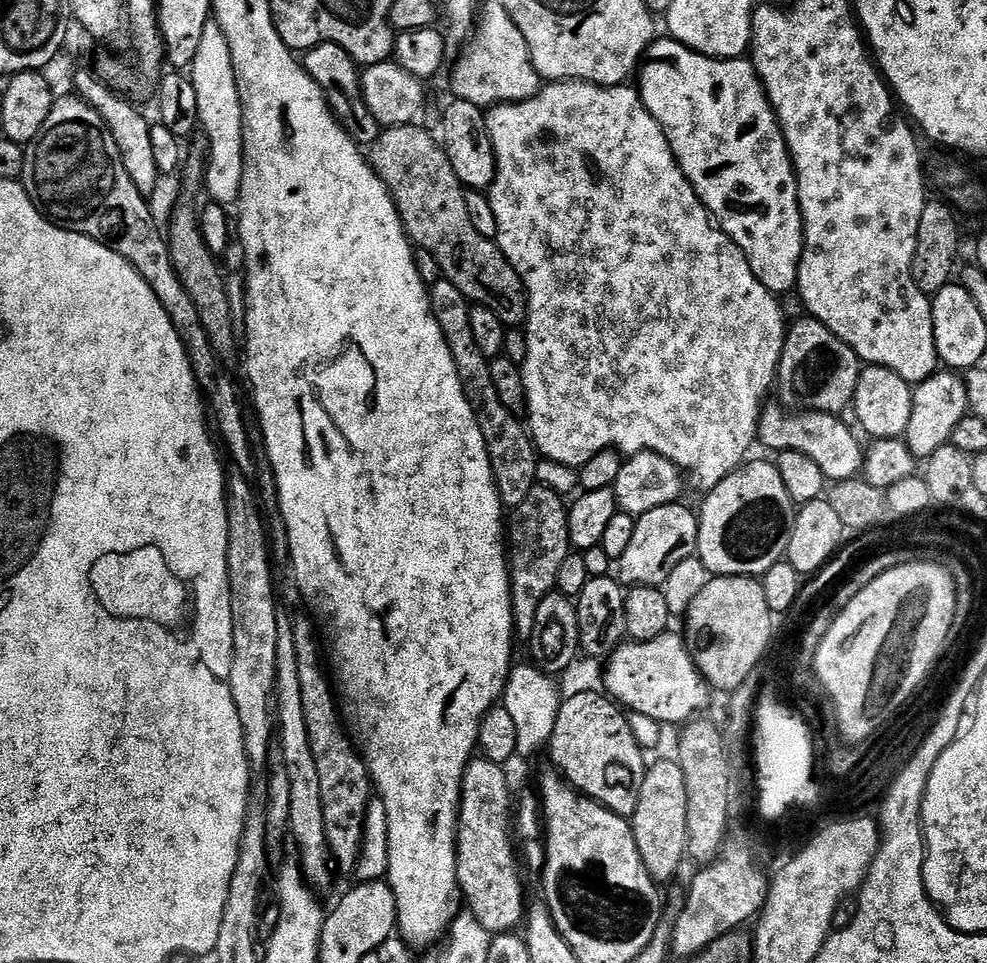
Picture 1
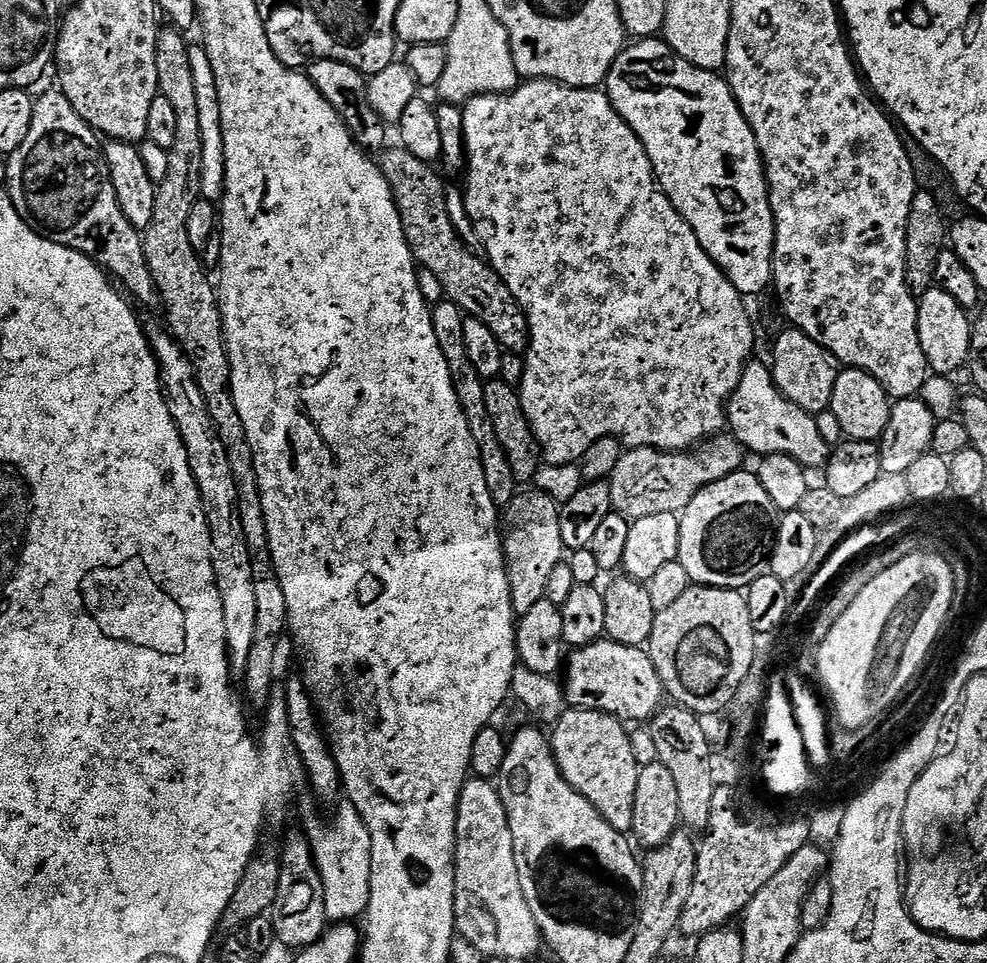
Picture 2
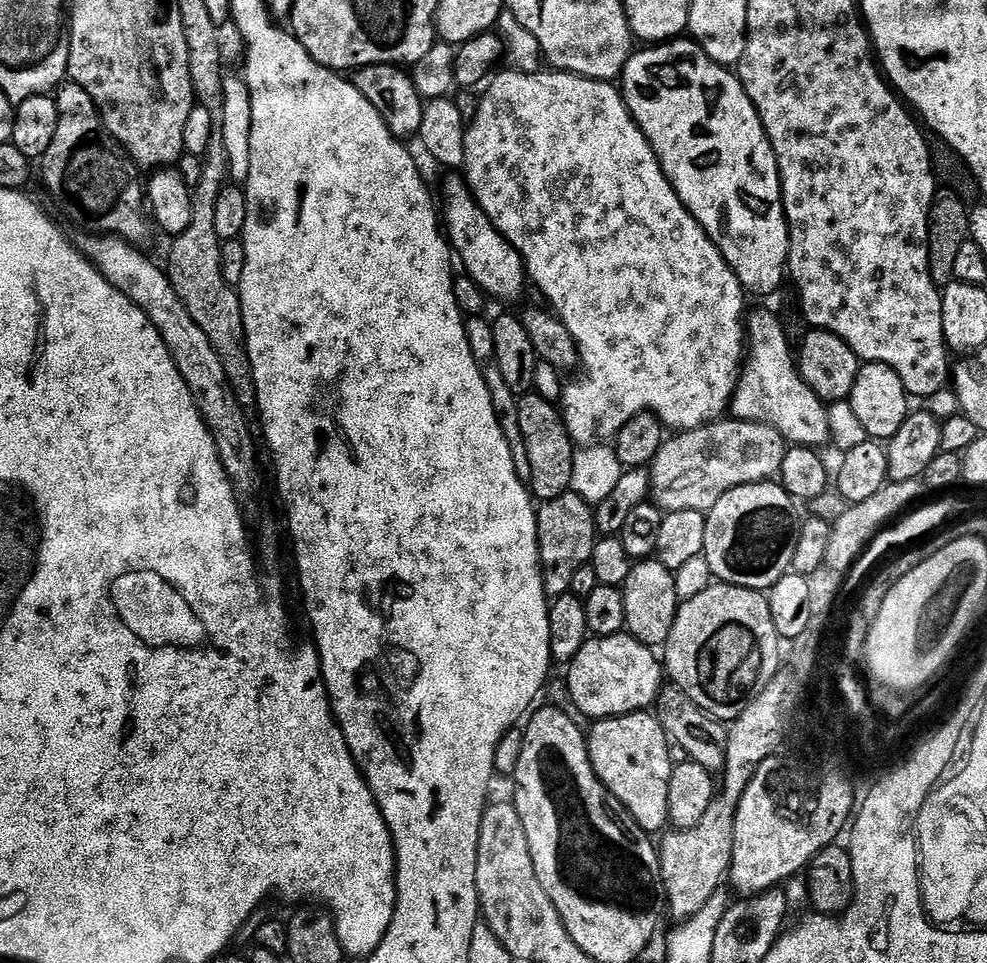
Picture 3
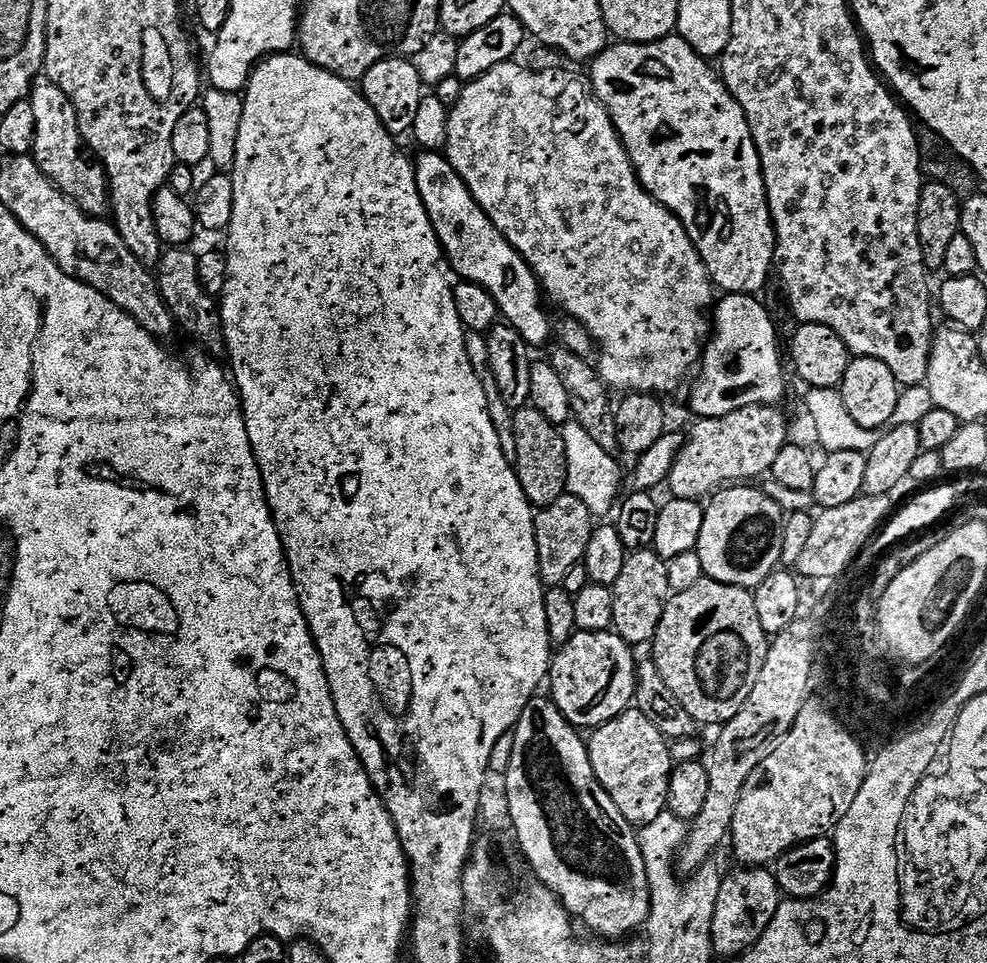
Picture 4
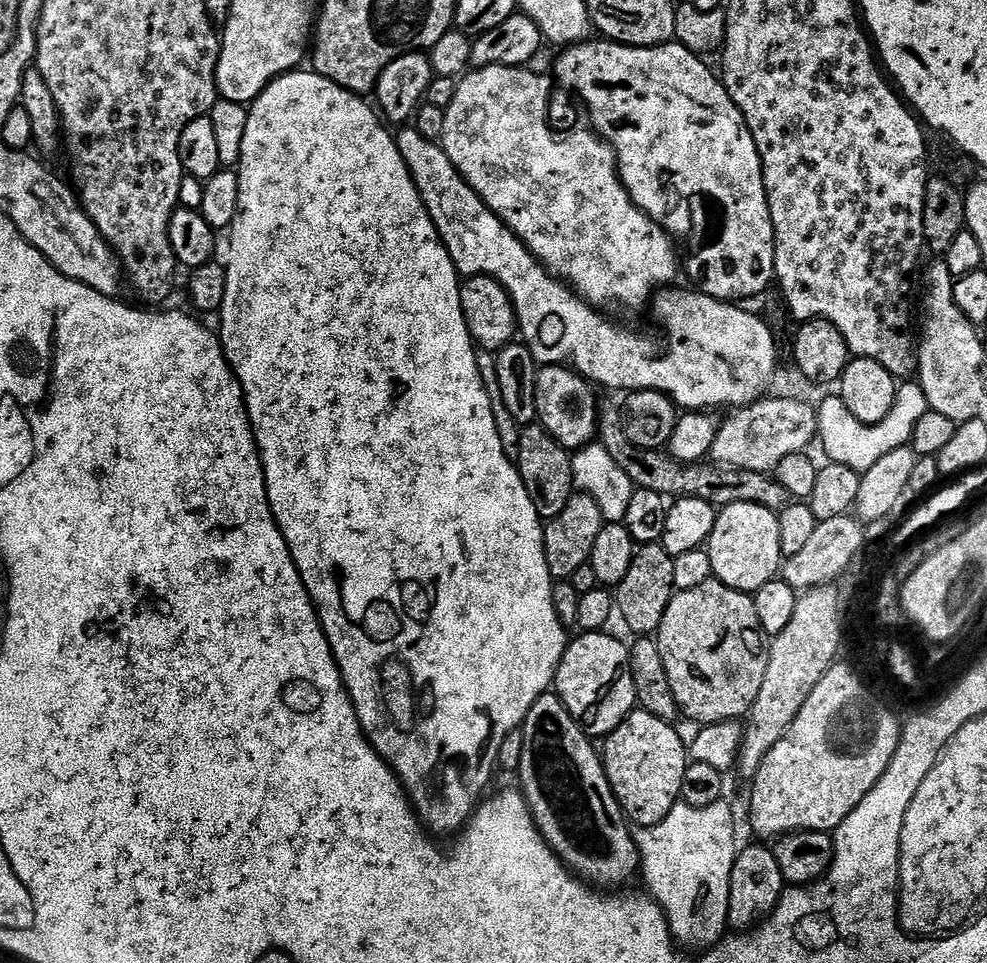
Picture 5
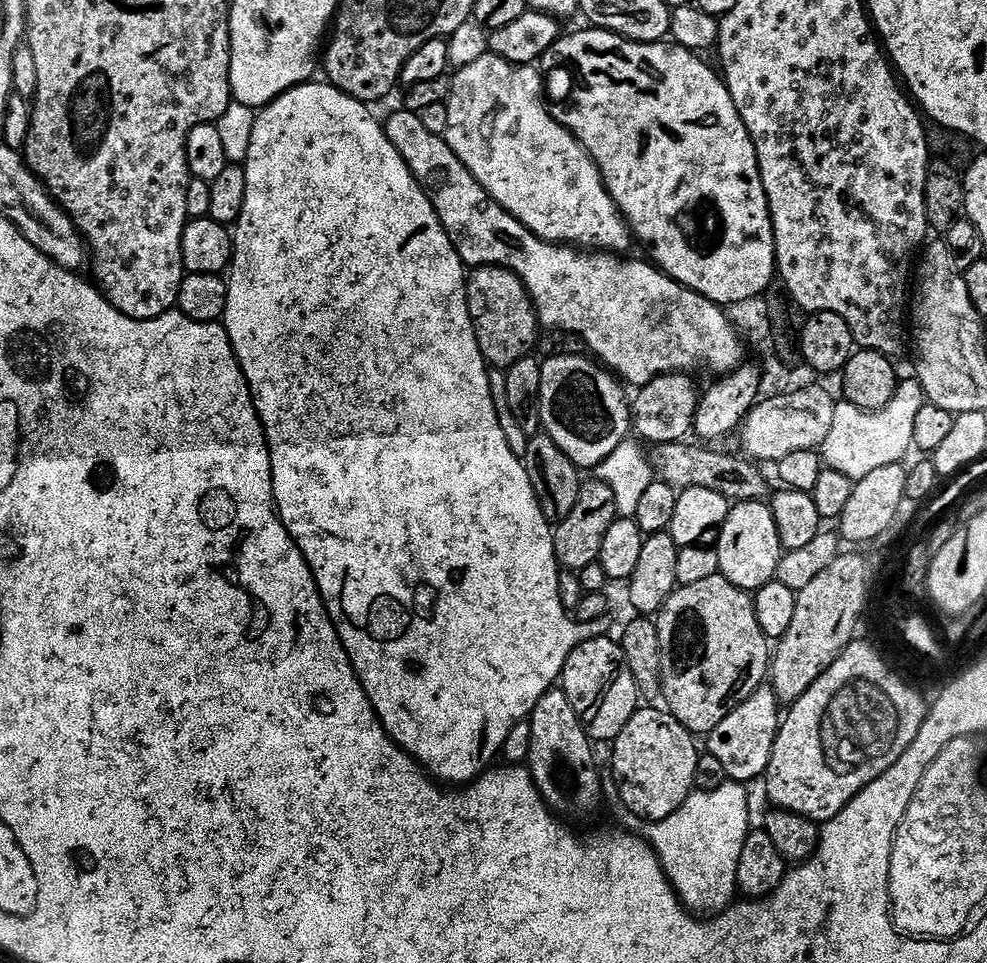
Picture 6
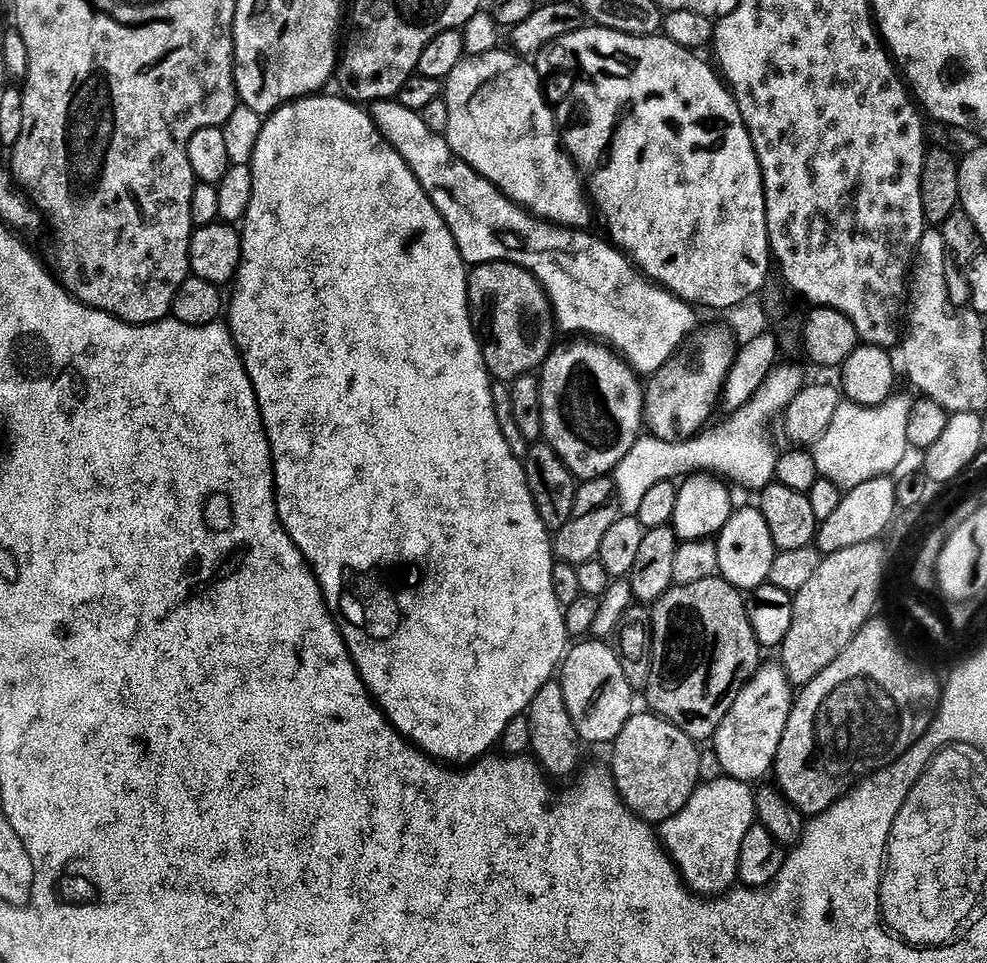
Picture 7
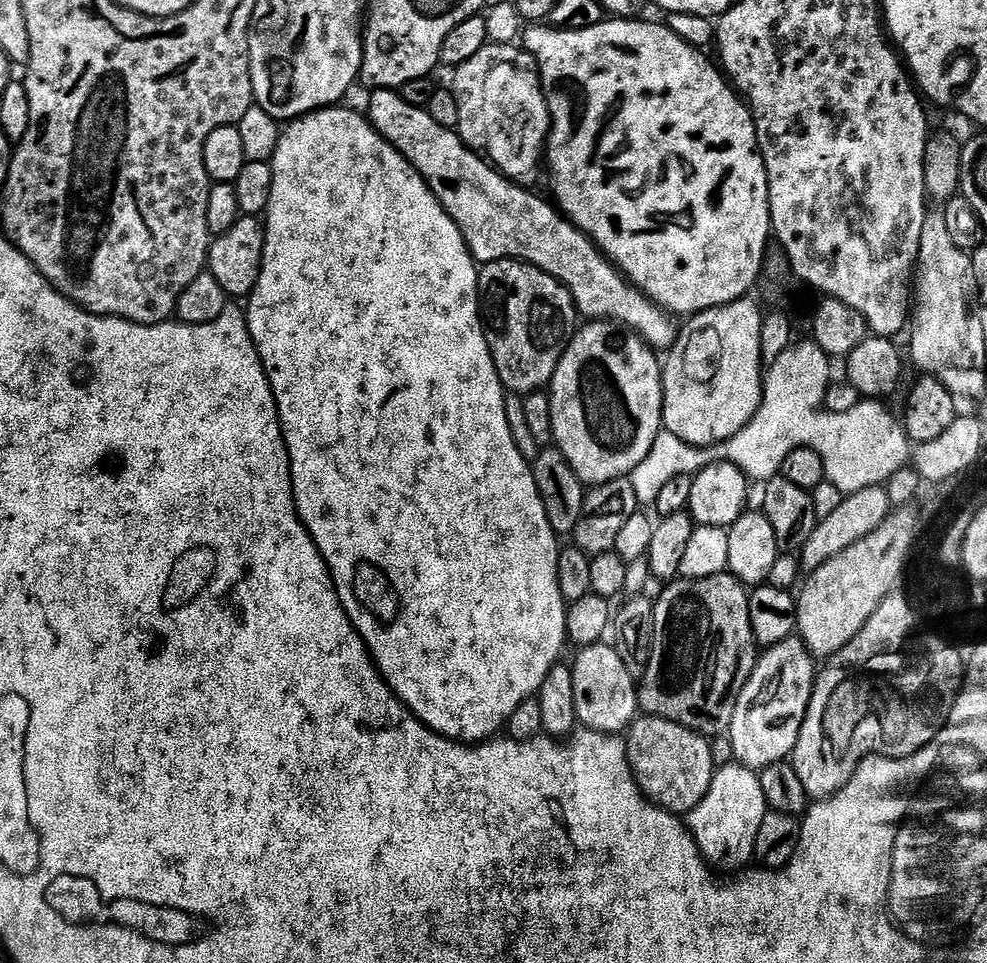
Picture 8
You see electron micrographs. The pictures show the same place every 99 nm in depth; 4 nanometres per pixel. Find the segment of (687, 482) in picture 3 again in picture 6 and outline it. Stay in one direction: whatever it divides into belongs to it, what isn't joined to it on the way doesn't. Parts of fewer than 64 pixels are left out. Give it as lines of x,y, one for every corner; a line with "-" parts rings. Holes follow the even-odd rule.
813,386
757,403
738,432
745,450
749,452
747,455
756,462
777,462
788,454
819,449
833,425
838,401
822,387

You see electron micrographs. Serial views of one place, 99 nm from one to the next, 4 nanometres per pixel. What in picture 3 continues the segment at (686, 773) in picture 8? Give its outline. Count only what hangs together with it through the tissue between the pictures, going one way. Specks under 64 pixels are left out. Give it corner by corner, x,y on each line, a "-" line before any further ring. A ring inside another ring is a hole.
651,711
628,712
624,716
610,716
607,720
597,720
591,725
592,733
587,733
588,757
596,777
603,782
612,797
624,807
625,812
643,832
663,833
668,819
668,779
672,777
674,760
668,757
670,741
665,736
662,726

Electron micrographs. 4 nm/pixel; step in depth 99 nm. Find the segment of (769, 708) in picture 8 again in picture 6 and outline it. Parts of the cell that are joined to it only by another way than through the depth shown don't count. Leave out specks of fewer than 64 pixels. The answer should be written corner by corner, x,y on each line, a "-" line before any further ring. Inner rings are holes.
762,686
753,696
746,698
746,702
742,702
733,712
726,714
726,718
722,718
722,722
718,722
718,726
714,726
712,732
707,733
707,755
722,762
722,770
726,770
729,781
759,781
768,771
770,754
780,732
781,719
781,701
777,700
771,687

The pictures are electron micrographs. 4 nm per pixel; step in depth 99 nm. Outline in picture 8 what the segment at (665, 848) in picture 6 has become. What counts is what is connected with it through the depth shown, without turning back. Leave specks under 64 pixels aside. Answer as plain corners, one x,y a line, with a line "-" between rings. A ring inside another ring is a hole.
730,764
730,766
722,769
719,767
713,773
710,790
703,796
702,802
692,812
687,813
686,828
691,841
696,847
699,857
714,870
716,868
722,872
734,874
737,873
734,871
753,861
758,830
766,818
768,807
763,794
761,779
752,776
755,775
749,774
747,769
737,764

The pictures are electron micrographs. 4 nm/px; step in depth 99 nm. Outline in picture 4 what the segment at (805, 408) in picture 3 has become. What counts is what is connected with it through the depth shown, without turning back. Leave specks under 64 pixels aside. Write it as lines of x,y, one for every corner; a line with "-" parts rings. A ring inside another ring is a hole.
728,294
723,299
721,304
719,301
715,305
710,339
705,343
696,385
692,388
692,408
700,418
734,414
755,404
776,406
784,396
780,340
776,337
776,324
771,314
752,294

